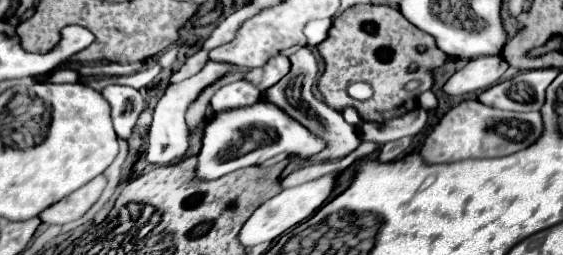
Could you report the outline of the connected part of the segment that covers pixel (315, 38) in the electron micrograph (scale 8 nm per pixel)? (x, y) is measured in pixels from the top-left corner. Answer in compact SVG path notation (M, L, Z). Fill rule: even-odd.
M311 20L311 22L305 26L307 44L309 44L311 48L319 46L319 44L327 38L329 28L331 28L331 20Z

